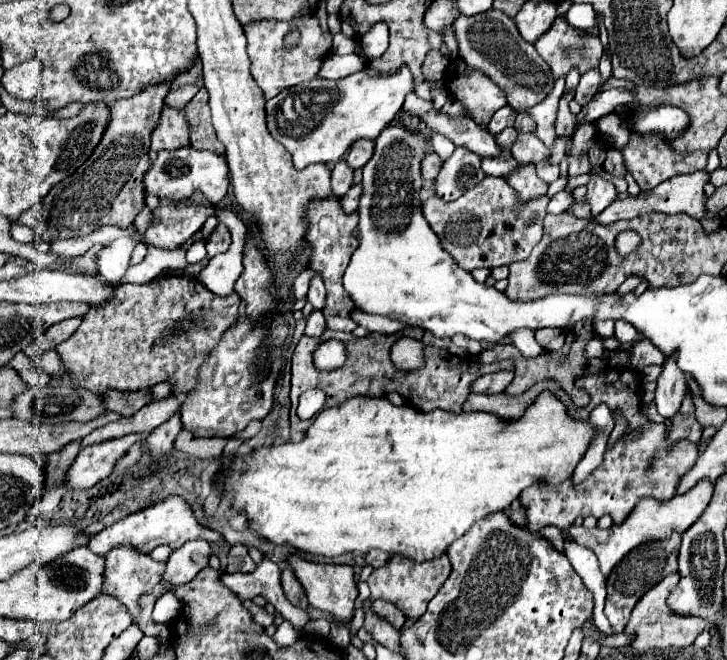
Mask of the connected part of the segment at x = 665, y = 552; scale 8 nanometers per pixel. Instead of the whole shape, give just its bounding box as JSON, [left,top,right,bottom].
[604,535,682,633]

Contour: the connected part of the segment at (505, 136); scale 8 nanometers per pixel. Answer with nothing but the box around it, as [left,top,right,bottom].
[495,126,518,149]

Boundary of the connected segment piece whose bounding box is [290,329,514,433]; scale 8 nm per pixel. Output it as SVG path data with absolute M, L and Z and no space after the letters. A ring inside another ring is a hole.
M326 329L322 337L318 339L308 339L308 335L302 335L294 357L292 357L292 391L290 391L290 399L292 399L292 411L290 411L290 423L292 429L298 431L308 431L308 421L298 419L296 415L296 407L298 407L298 397L300 391L308 391L310 387L322 389L326 393L326 407L334 407L350 397L356 395L368 395L368 397L386 397L388 393L396 391L400 393L406 403L418 411L434 411L434 409L442 409L448 413L460 413L462 411L462 403L468 399L470 395L470 385L488 373L496 373L496 371L512 371L514 363L510 359L506 361L498 361L498 363L490 363L490 365L482 365L480 361L466 361L460 359L452 353L448 353L446 349L440 347L424 347L424 365L416 371L400 371L392 365L390 359L390 347L394 345L394 335L380 335L380 333L372 333L368 337L354 337L352 333L342 333L342 331L330 331ZM328 339L338 339L344 343L346 347L346 363L336 369L336 371L318 371L316 365L312 363L312 353L318 349L320 343L328 341Z

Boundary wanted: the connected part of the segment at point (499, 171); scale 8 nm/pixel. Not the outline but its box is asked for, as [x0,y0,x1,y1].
[480,153,520,177]

